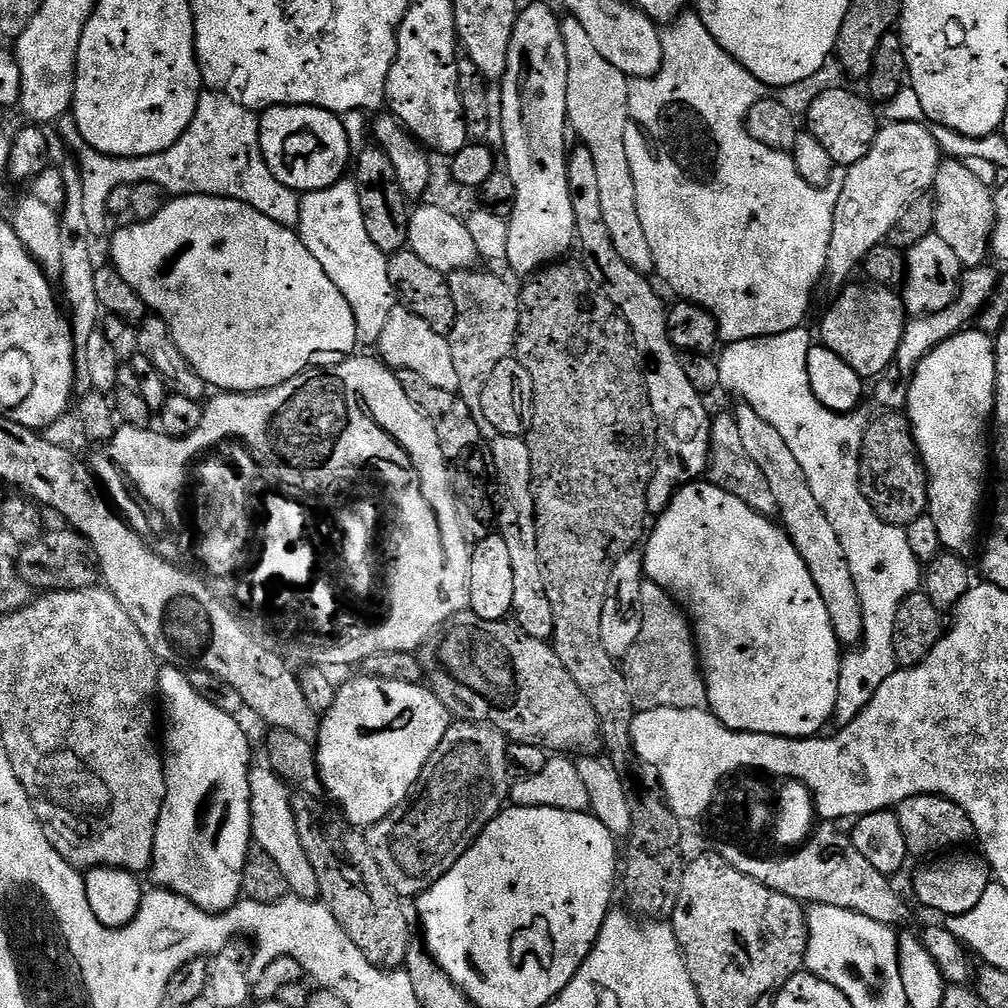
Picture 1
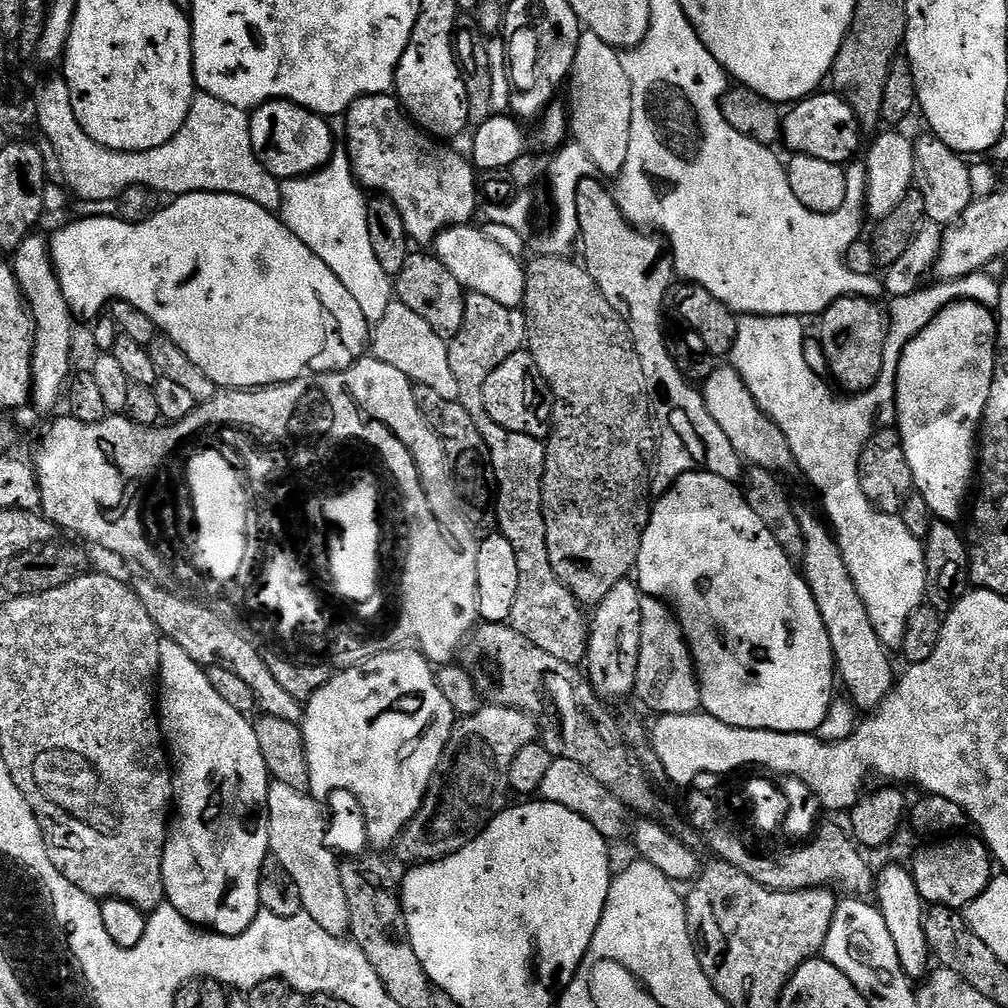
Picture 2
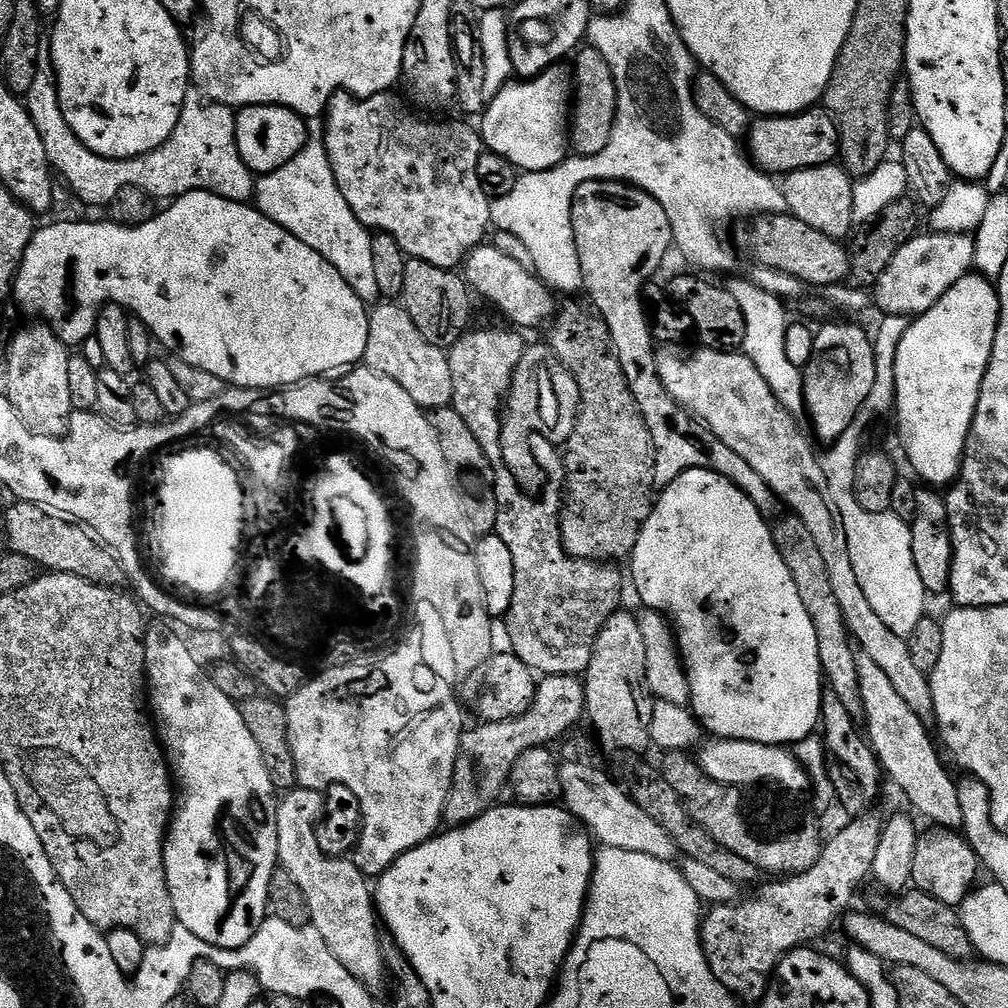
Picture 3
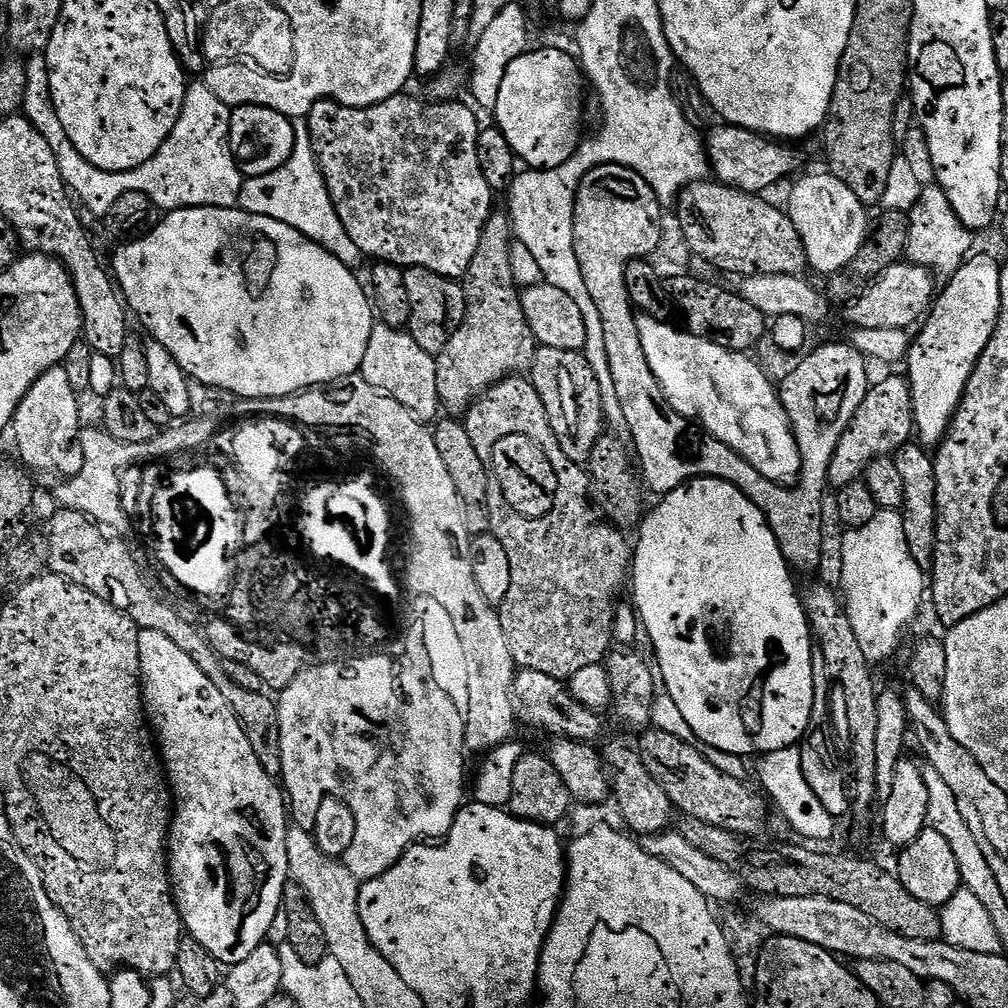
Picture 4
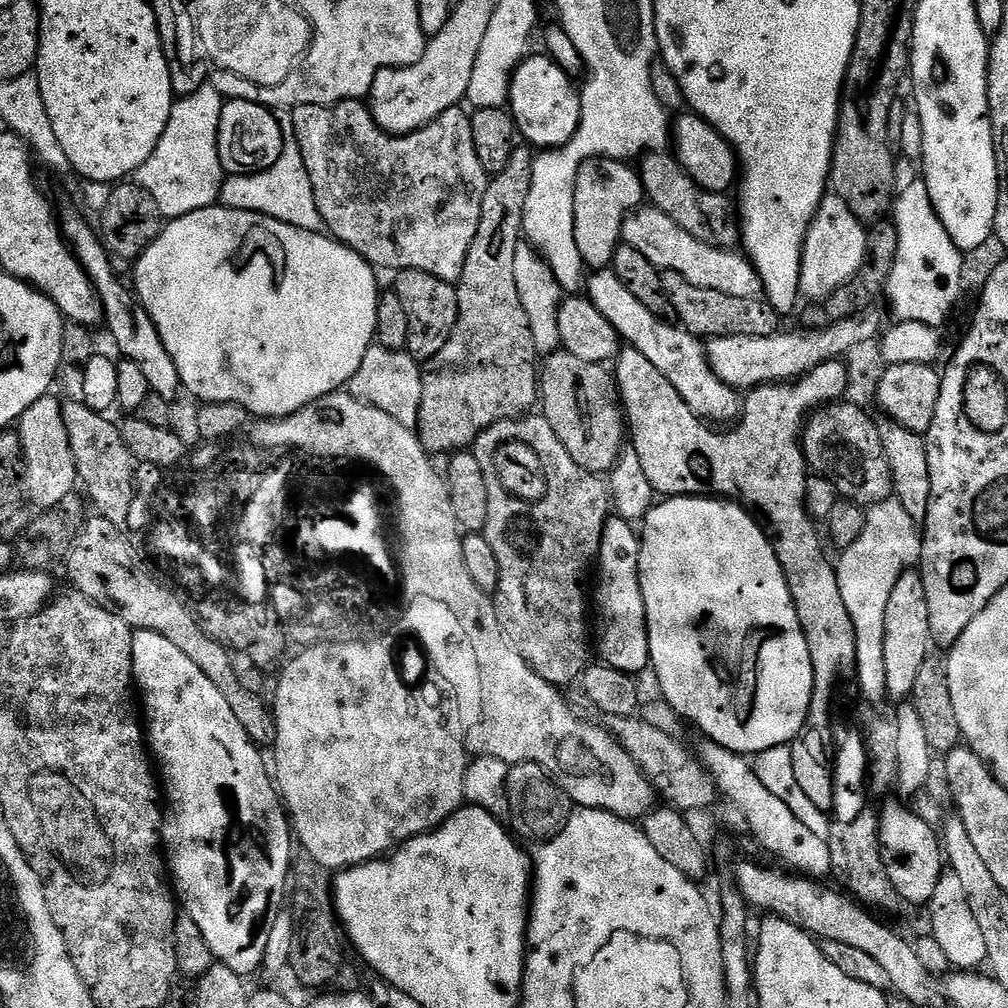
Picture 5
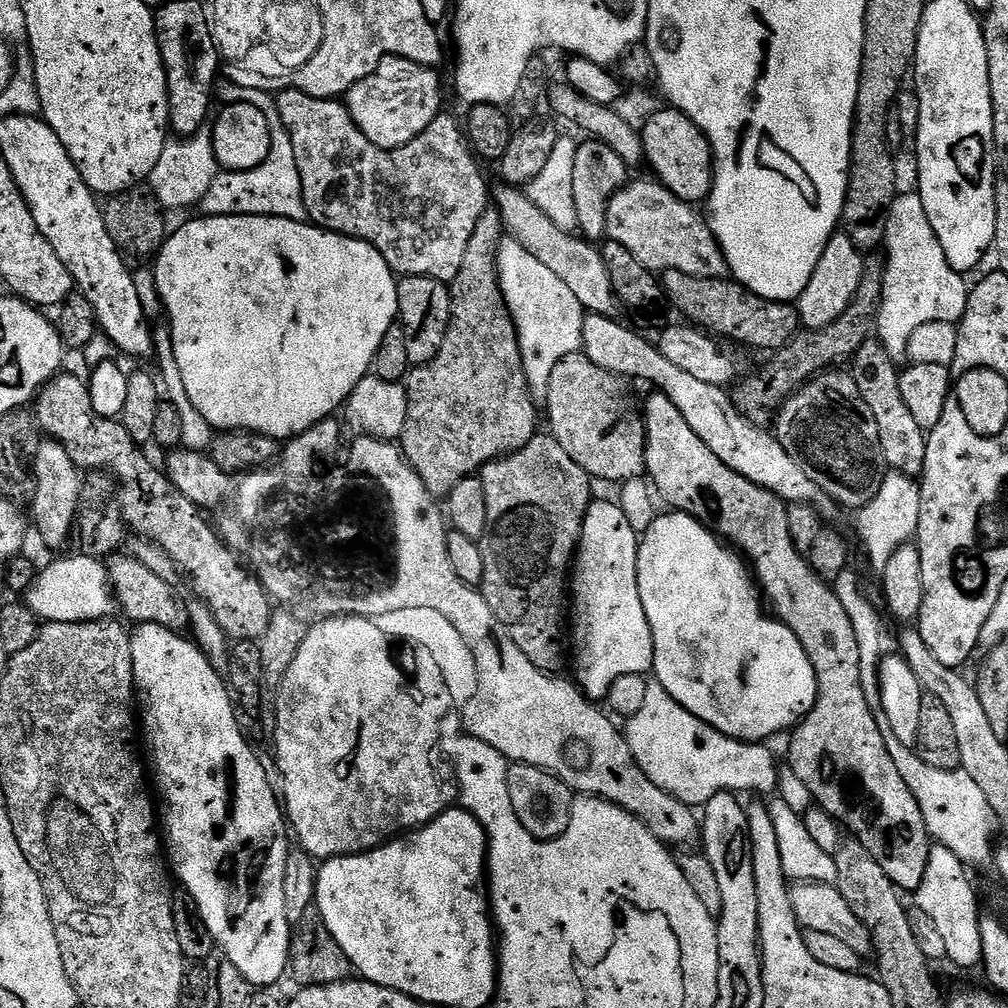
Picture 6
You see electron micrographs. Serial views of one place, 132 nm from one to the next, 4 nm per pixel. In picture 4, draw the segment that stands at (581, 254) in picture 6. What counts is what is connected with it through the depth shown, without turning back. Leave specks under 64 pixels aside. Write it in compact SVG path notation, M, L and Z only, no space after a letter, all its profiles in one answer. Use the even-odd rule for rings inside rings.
M637 315L638 338L642 338L642 350L646 350L646 362L650 362L650 370L654 370L654 378L662 386L670 406L678 410L685 418L699 423L704 431L718 438L730 450L734 450L762 478L770 478L770 482L792 486L799 481L802 458L800 457L800 441L797 433L792 433L788 425L788 412L785 401L780 399L777 385L755 364L751 355L742 352L731 352L709 340L695 336L693 332L675 328L675 323L655 320L649 316Z

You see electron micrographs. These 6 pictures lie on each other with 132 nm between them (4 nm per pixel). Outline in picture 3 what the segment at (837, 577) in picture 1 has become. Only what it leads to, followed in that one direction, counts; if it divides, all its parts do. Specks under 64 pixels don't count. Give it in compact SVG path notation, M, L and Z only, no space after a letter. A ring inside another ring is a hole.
M860 654L857 655L856 661L858 662L858 686L862 694L864 720L866 725L868 724L868 728L866 727L866 739L876 752L876 757L880 760L883 775L887 779L889 776L900 787L901 794L922 815L929 816L933 820L931 821L933 825L945 829L963 829L962 806L958 803L958 790L956 789L957 781L952 780L951 774L948 773L949 765L947 763L944 765L940 761L940 756L942 757L941 749L938 747L930 728L930 733L928 733L928 728L924 725L927 723L918 714L914 714L914 710L910 710L910 706L906 706L906 701L898 694L898 690L894 690L894 686L890 683L890 678L886 678L886 672L879 668L878 662L874 662L874 658Z

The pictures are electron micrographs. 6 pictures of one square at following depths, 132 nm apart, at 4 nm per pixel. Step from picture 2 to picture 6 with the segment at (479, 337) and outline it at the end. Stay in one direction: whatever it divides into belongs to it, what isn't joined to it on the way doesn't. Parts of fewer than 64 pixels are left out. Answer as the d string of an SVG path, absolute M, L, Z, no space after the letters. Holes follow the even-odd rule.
M537 434L534 439L527 444L525 448L521 448L519 452L507 457L501 458L488 465L479 473L482 486L486 486L486 504L488 510L488 535L486 543L483 545L484 561L486 562L486 574L482 585L482 595L484 601L490 606L490 610L498 618L498 622L510 634L510 638L518 646L518 650L522 650L522 654L526 654L526 658L530 658L530 662L534 662L534 666L538 666L538 670L549 674L560 674L564 668L564 640L566 644L566 624L564 628L564 603L568 600L568 592L570 596L570 586L568 590L568 571L574 565L574 557L580 546L580 539L583 534L584 519L587 516L587 510L594 501L592 495L592 487L594 481L588 475L586 470L582 470L582 466L578 466L578 462L574 462L574 458L570 458L570 454L566 454L566 450L562 450L562 446L552 434Z

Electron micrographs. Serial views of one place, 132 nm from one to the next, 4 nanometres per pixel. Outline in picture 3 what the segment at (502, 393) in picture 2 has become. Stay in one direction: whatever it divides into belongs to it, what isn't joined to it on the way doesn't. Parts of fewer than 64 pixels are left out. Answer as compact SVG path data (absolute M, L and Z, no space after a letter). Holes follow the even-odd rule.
M544 342L533 348L532 345L525 347L522 362L512 379L512 390L506 397L500 428L503 461L522 491L536 496L544 486L543 480L540 480L544 471L533 452L533 436L539 434L552 444L563 445L570 438L579 414L580 387L560 358Z

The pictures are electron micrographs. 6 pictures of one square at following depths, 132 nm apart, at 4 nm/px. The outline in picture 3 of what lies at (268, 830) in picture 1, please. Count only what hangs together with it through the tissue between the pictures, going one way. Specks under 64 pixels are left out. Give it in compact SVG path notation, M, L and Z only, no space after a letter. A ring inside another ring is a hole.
M295 787L288 796L279 801L278 814L278 861L279 867L285 868L302 886L306 894L311 927L322 934L330 954L358 978L369 990L376 990L380 983L385 983L384 952L382 939L376 933L378 913L374 903L374 892L370 887L369 877L358 870L351 859L327 856L318 846L316 827L324 814L325 793L314 788Z

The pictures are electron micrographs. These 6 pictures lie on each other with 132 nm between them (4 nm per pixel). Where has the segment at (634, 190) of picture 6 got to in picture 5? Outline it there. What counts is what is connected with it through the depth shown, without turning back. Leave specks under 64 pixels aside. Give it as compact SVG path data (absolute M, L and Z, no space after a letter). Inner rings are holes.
M641 206L628 215L622 233L623 243L634 246L649 262L665 272L677 272L694 286L706 286L706 290L719 290L734 298L757 298L763 293L764 284L747 255L730 248L715 248L694 234L686 234L674 218L662 214L662 210Z

